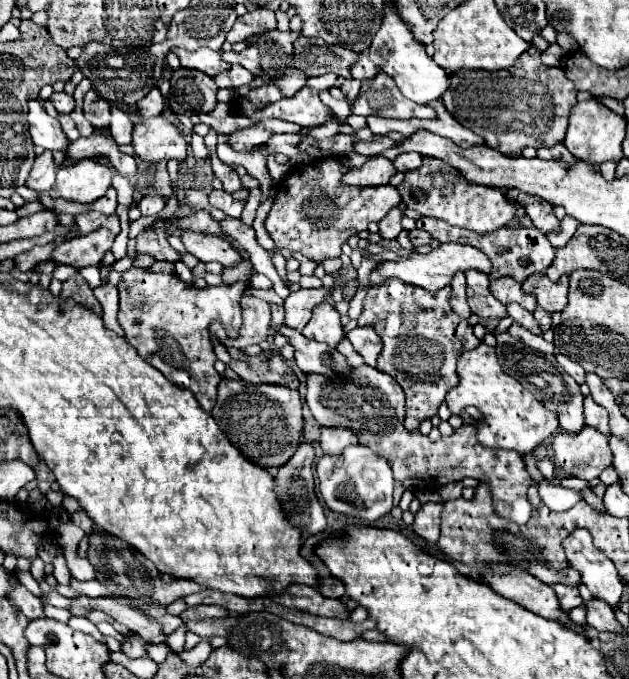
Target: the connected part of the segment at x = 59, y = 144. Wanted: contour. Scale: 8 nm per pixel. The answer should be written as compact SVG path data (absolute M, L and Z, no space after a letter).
M27 98L27 118L29 118L29 134L35 146L45 150L63 150L67 146L67 138L61 132L61 126L55 118L51 118L39 98Z

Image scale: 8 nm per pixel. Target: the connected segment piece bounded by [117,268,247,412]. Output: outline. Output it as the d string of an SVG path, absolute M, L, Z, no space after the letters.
M129 268L127 272L123 272L121 282L117 284L119 290L119 314L117 320L125 332L127 342L131 342L139 356L143 360L147 360L151 366L155 366L169 382L187 388L195 394L197 402L201 404L201 408L205 412L211 412L215 406L215 398L217 398L217 384L221 380L221 376L217 374L215 364L217 358L214 353L214 346L211 346L209 340L209 322L219 320L229 338L237 338L239 336L239 328L241 328L241 306L239 306L239 298L243 296L247 284L245 282L233 282L229 284L219 284L219 286L205 286L205 288L195 288L185 284L177 274L165 274L165 272L153 272L151 268Z

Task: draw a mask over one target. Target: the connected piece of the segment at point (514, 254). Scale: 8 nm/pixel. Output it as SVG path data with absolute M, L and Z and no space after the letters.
M419 218L417 228L423 228L439 242L461 242L461 244L479 248L481 252L485 252L491 258L493 274L497 278L513 276L517 282L523 282L527 276L531 276L535 272L545 272L545 268L551 264L551 260L555 256L555 250L549 244L549 240L545 238L545 232L539 232L537 228L499 228L491 234L477 234L477 232L471 232L465 228L451 226L437 218Z

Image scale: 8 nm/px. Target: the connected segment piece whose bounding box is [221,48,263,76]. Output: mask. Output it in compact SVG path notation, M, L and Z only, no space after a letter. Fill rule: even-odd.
M245 48L243 52L221 52L221 56L225 60L229 60L229 64L245 66L253 76L259 76L263 72L263 68L261 68L261 56L259 56L257 48Z

